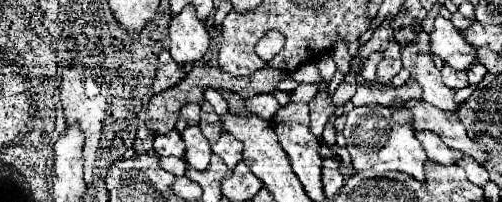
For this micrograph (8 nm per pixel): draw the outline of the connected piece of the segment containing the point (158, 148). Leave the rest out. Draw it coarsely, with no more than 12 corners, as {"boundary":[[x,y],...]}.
{"boundary":[[177,129],[155,135],[155,153],[183,157],[183,145]]}

